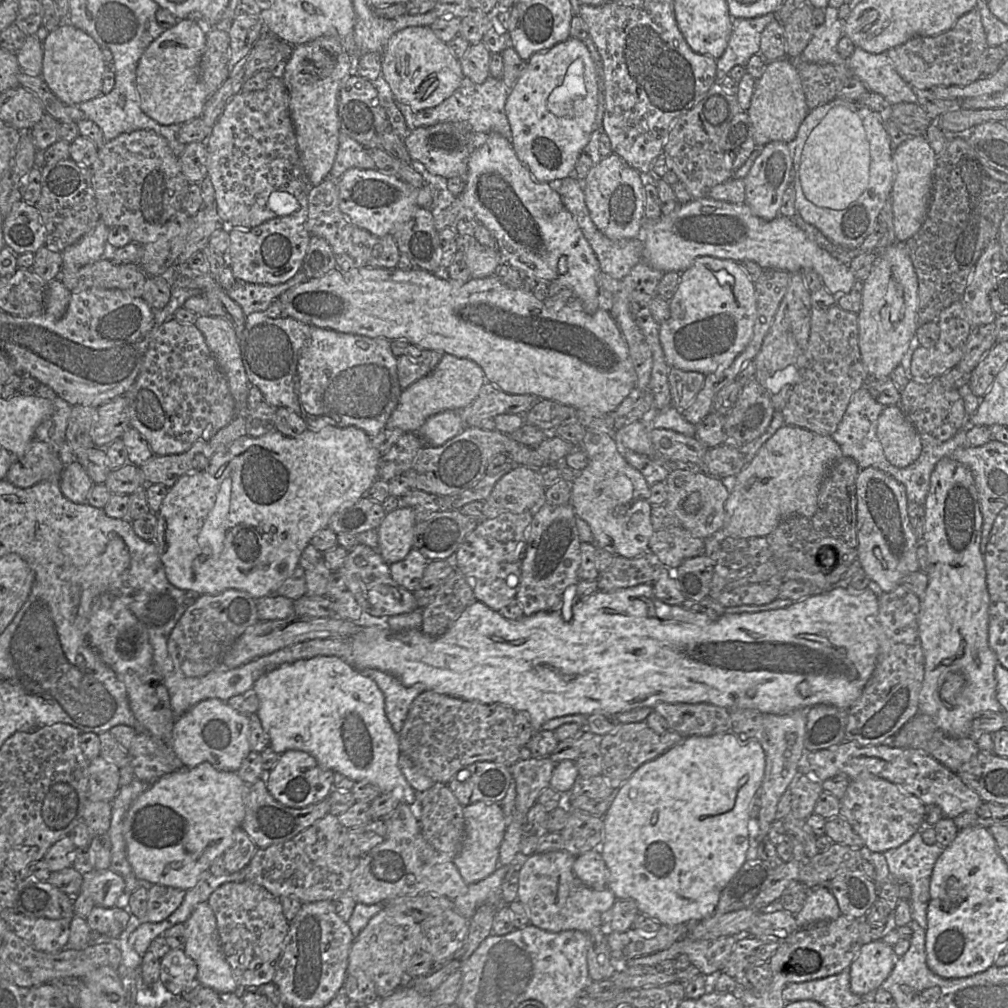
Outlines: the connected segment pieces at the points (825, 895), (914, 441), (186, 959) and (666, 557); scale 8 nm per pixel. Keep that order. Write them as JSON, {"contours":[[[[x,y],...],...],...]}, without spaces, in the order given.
{"contours":[[[[827,886],[810,890],[803,908],[795,914],[798,927],[806,927],[818,922],[834,920],[841,915],[837,900]]],[[[899,405],[884,408],[878,418],[877,437],[886,459],[897,468],[914,463],[923,449],[919,433]]],[[[171,949],[161,958],[160,981],[174,995],[199,984],[198,967],[184,949]]],[[[671,526],[654,531],[649,540],[649,551],[657,558],[661,565],[667,568],[677,569],[683,561],[704,554],[704,539],[694,536],[682,526]]]]}

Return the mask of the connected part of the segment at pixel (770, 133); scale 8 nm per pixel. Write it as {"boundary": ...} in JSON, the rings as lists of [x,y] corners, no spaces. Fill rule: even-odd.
{"boundary":[[[784,57],[767,62],[761,77],[756,79],[751,104],[747,110],[755,144],[764,146],[772,141],[792,142],[809,111],[793,61]]]}

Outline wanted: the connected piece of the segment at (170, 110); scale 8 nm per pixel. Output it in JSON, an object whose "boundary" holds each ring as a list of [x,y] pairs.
{"boundary":[[[181,19],[155,39],[140,57],[136,73],[136,87],[142,111],[161,125],[183,124],[201,117],[209,98],[200,78],[200,61],[206,49],[205,34],[211,26],[204,26],[195,19]]]}

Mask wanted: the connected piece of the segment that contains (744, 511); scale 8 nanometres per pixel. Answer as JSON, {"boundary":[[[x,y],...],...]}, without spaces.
{"boundary":[[[783,425],[730,481],[721,537],[765,537],[790,515],[812,517],[827,473],[843,457],[838,443],[804,428]]]}

